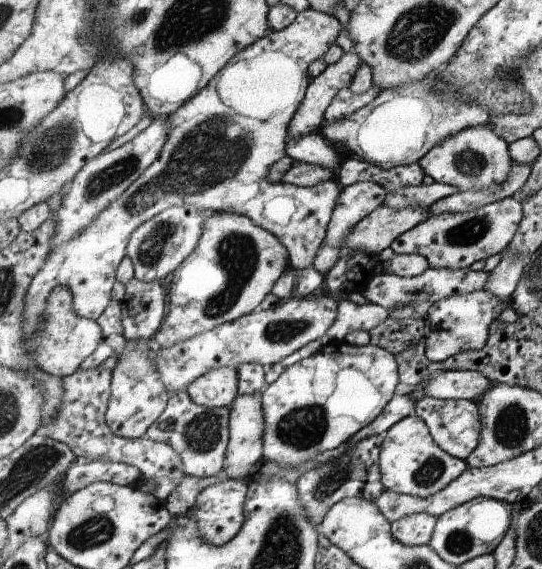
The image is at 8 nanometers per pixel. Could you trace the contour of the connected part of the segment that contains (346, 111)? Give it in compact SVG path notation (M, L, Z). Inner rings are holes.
M374 85L369 92L356 94L350 88L343 88L337 95L336 99L327 108L326 121L333 123L345 118L351 117L356 111L368 106L377 97L379 91Z

